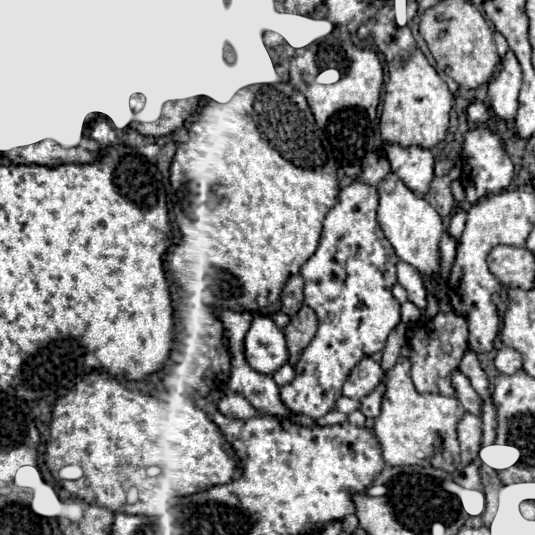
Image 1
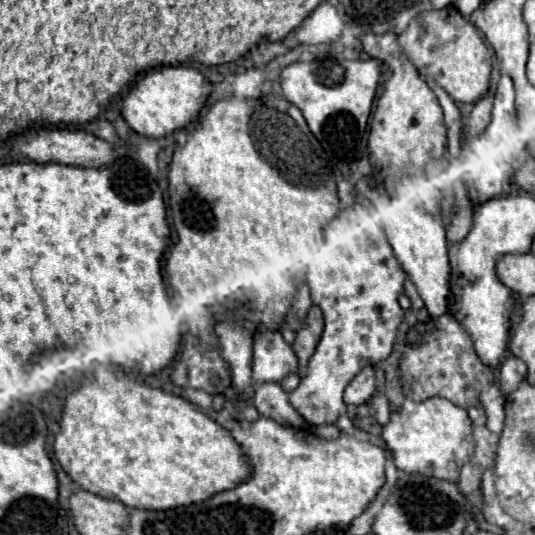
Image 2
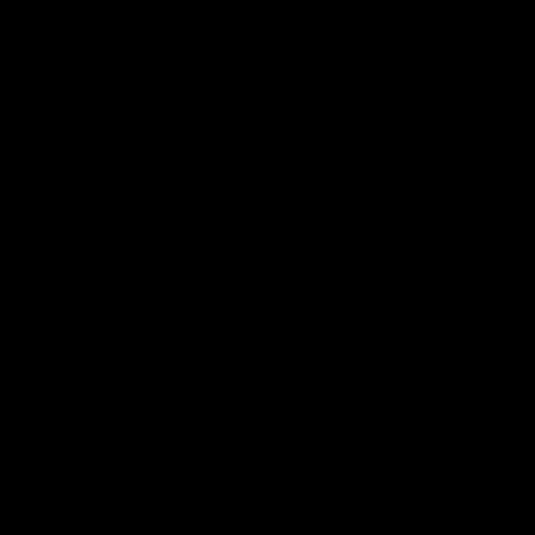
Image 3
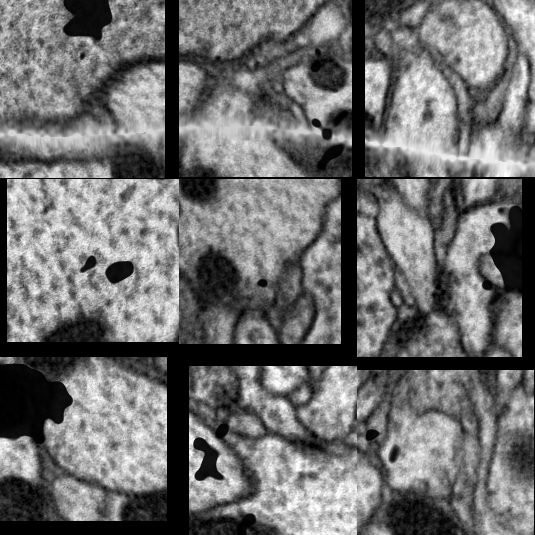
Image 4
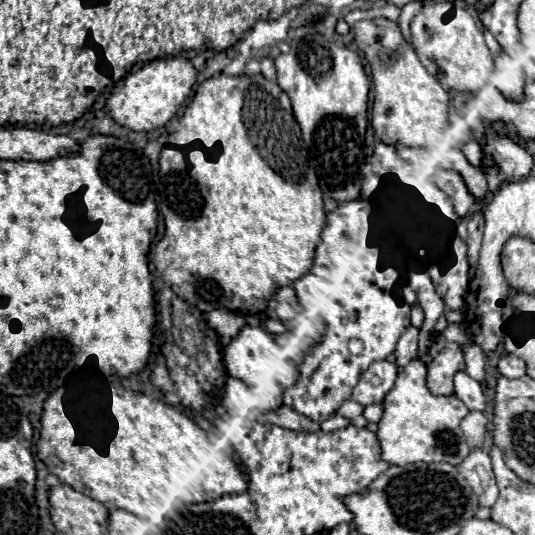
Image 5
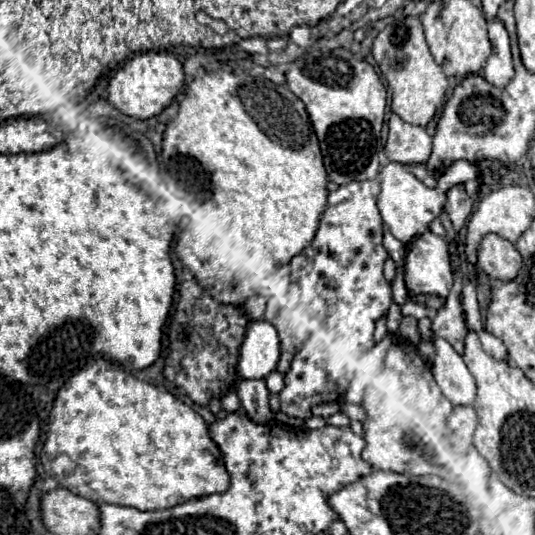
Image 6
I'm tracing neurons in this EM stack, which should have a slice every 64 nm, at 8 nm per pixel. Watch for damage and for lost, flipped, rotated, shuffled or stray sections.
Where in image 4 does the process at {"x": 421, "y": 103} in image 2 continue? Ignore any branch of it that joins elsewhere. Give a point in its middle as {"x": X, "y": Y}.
{"x": 422, "y": 122}

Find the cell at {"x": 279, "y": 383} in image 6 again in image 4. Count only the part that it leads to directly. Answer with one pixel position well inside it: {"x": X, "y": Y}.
{"x": 301, "y": 396}

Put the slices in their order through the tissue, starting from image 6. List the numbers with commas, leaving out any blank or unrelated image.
6, 5, 1, 4, 2

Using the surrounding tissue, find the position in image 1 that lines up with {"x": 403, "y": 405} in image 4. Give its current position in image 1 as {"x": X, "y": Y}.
{"x": 400, "y": 388}

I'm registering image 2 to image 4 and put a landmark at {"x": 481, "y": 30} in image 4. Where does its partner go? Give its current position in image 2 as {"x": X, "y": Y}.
{"x": 465, "y": 47}

